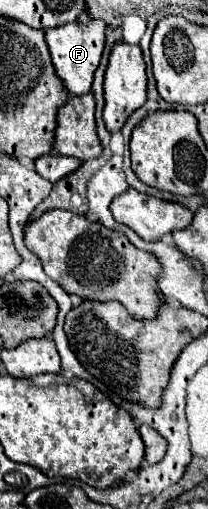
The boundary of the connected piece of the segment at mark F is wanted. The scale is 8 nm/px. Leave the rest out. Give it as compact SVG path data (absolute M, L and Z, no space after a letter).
M91 20L89 24L63 24L57 28L49 28L45 30L45 42L49 46L49 54L51 54L51 62L55 68L55 74L61 78L65 90L69 94L81 96L87 94L91 90L91 82L93 82L93 74L99 66L101 54L103 54L103 46L105 46L105 24Z

